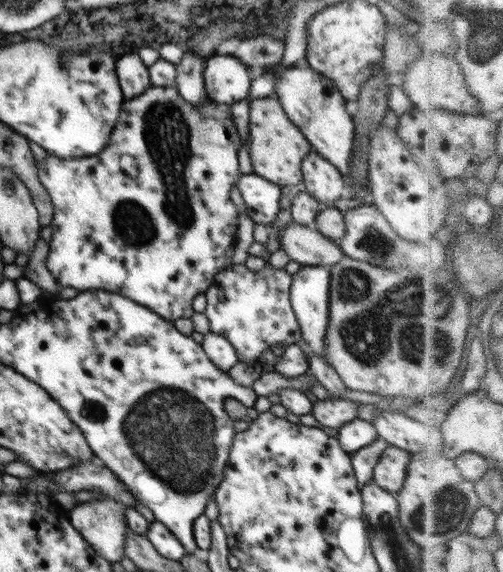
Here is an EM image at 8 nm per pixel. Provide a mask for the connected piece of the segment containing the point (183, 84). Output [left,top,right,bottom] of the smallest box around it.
[176,48,207,107]

